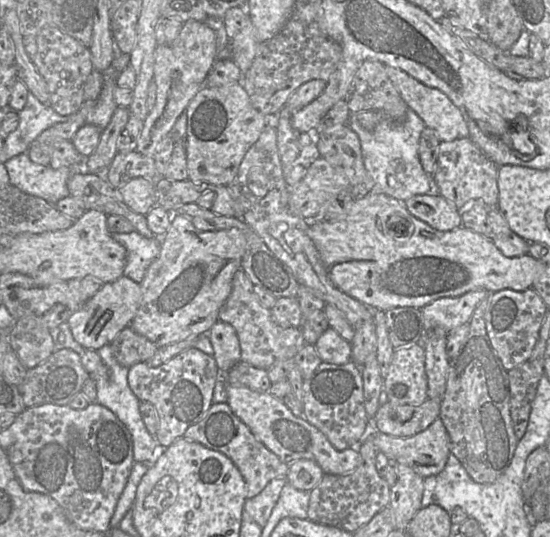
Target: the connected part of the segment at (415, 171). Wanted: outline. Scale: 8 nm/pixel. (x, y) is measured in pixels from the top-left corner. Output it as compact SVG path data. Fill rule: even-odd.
M408 110L401 121L384 117L371 131L356 127L361 137L364 165L374 181L374 187L369 193L386 194L402 201L417 195L439 195L437 184L425 172L419 159L419 140L425 128L423 120L412 110Z

